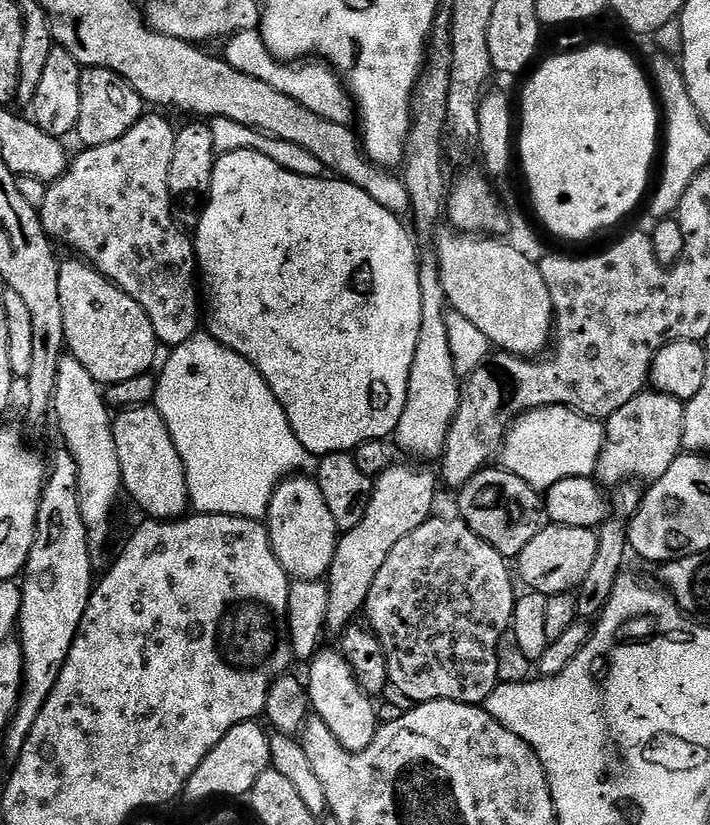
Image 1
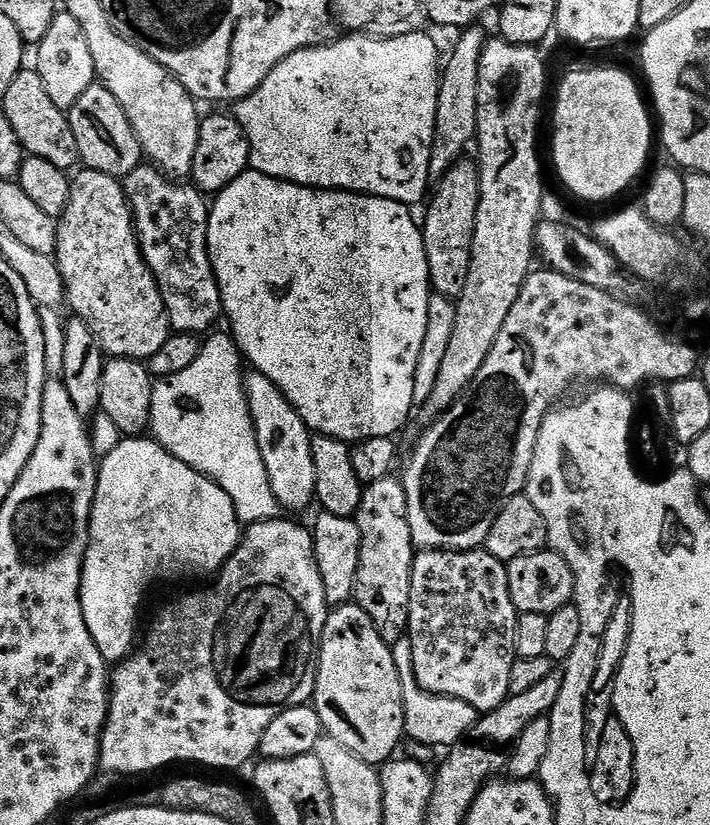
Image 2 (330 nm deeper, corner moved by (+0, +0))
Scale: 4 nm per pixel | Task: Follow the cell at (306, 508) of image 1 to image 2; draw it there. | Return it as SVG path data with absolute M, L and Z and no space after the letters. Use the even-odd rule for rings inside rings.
M253 371L245 379L244 393L248 399L248 409L254 422L258 438L258 450L266 466L270 490L278 498L281 509L300 512L303 508L313 507L316 499L316 475L314 474L314 454L312 453L313 433L302 422L298 410L262 373Z

